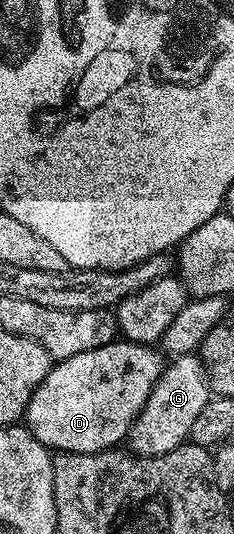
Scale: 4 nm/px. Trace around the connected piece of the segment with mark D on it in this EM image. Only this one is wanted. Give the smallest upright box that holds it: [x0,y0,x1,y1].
[23,341,165,453]

